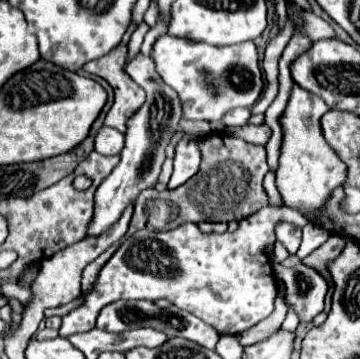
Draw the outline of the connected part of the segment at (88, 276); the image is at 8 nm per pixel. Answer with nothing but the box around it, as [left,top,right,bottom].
[81,246,119,291]

